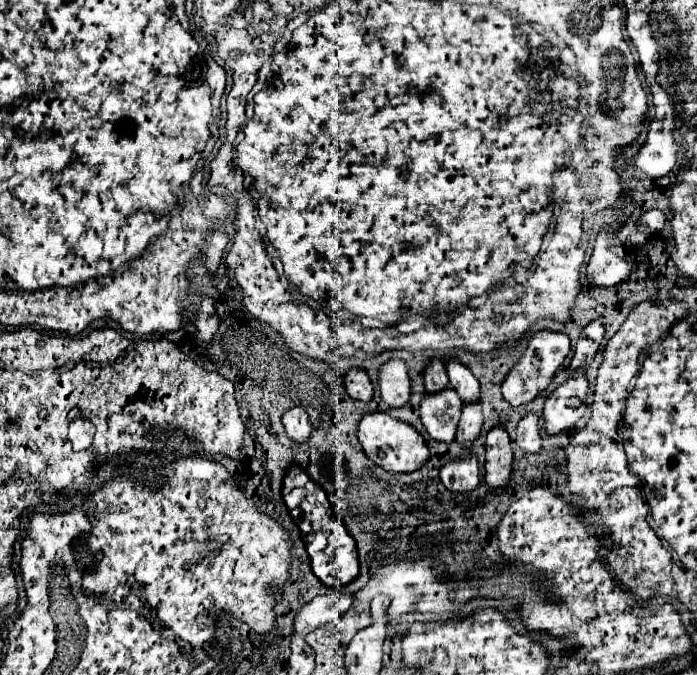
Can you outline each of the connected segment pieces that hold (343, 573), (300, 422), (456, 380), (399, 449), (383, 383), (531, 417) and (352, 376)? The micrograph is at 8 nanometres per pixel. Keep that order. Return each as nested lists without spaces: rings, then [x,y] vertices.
[[[291,465],[291,467],[287,467],[285,477],[283,477],[283,499],[289,509],[289,515],[293,517],[293,523],[303,533],[301,537],[303,537],[307,553],[311,557],[315,575],[329,587],[345,587],[347,583],[351,583],[359,573],[355,541],[347,533],[343,523],[339,523],[339,519],[335,517],[331,503],[329,503],[325,491],[319,487],[319,483],[315,483],[303,467]]]
[[[297,405],[295,407],[289,407],[289,409],[285,409],[281,421],[285,425],[285,433],[291,439],[295,439],[299,443],[303,443],[305,439],[309,439],[313,425],[309,423],[309,417],[307,417],[307,411],[305,409],[301,409]]]
[[[455,357],[445,361],[445,369],[449,375],[449,383],[451,387],[455,387],[455,391],[459,393],[461,401],[479,401],[479,381],[475,379],[475,375]]]
[[[375,411],[375,413],[365,413],[359,419],[357,425],[357,439],[365,451],[365,455],[375,463],[385,467],[387,471],[395,471],[395,473],[409,473],[419,469],[427,459],[429,459],[429,451],[425,445],[425,439],[405,421],[393,419],[389,417],[389,413],[385,411]]]
[[[389,359],[379,367],[381,399],[391,407],[401,407],[409,401],[409,375],[401,359]]]
[[[525,413],[517,425],[517,439],[515,443],[525,453],[539,453],[543,443],[539,435],[539,417],[535,413]]]
[[[353,367],[345,373],[345,387],[347,387],[347,393],[355,399],[369,401],[373,397],[373,385],[369,381],[367,371],[361,367]]]

